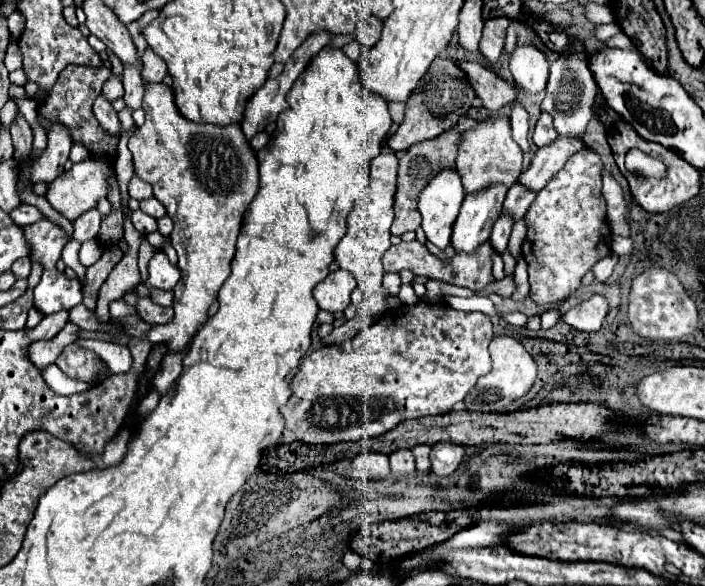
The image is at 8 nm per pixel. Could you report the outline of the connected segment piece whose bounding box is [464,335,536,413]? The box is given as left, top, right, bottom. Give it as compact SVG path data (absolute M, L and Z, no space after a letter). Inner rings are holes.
M494 337L490 343L490 359L492 359L492 369L488 375L480 377L478 383L468 391L464 403L468 411L482 411L482 413L500 413L504 411L506 405L512 401L524 397L530 387L536 381L536 363L528 355L528 351L522 347L520 341L512 337Z

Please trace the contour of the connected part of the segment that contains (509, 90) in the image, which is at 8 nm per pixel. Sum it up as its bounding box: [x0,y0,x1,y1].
[456,61,516,113]

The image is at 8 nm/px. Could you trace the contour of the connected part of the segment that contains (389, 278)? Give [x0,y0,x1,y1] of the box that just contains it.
[384,273,400,297]

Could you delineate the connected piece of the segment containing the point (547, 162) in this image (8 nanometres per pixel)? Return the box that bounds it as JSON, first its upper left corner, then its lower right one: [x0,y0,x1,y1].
[518,137,584,193]

